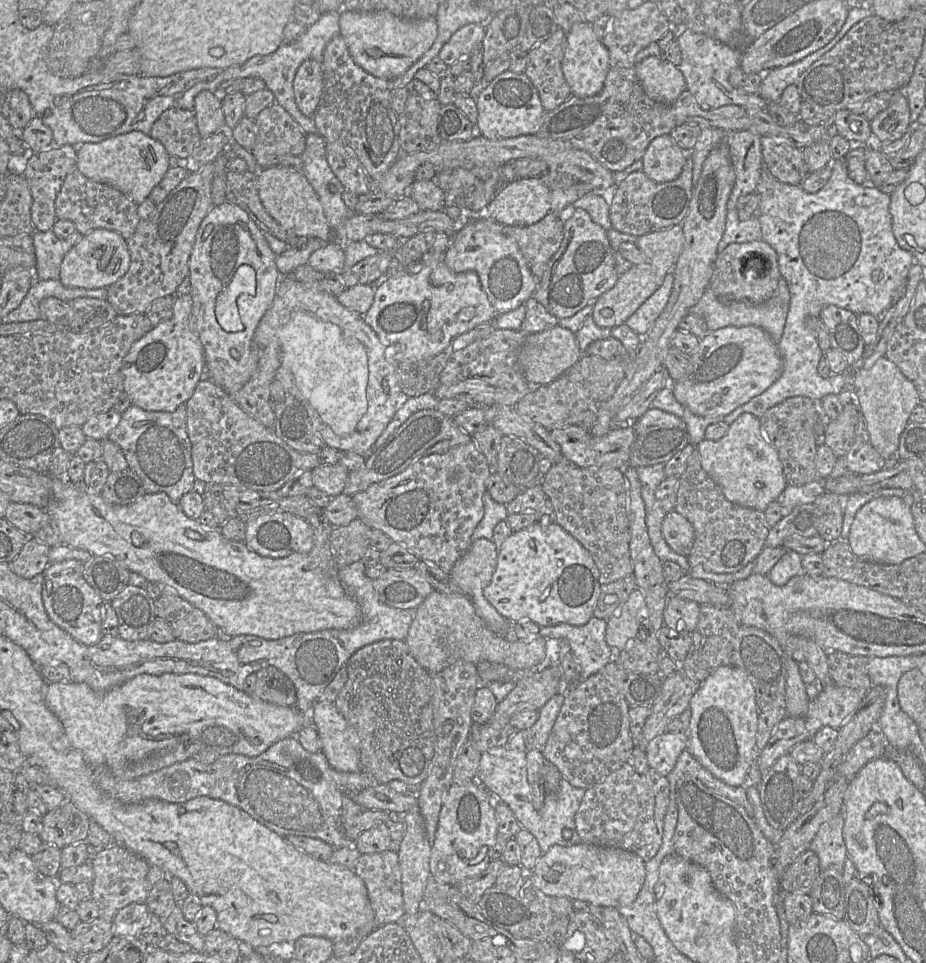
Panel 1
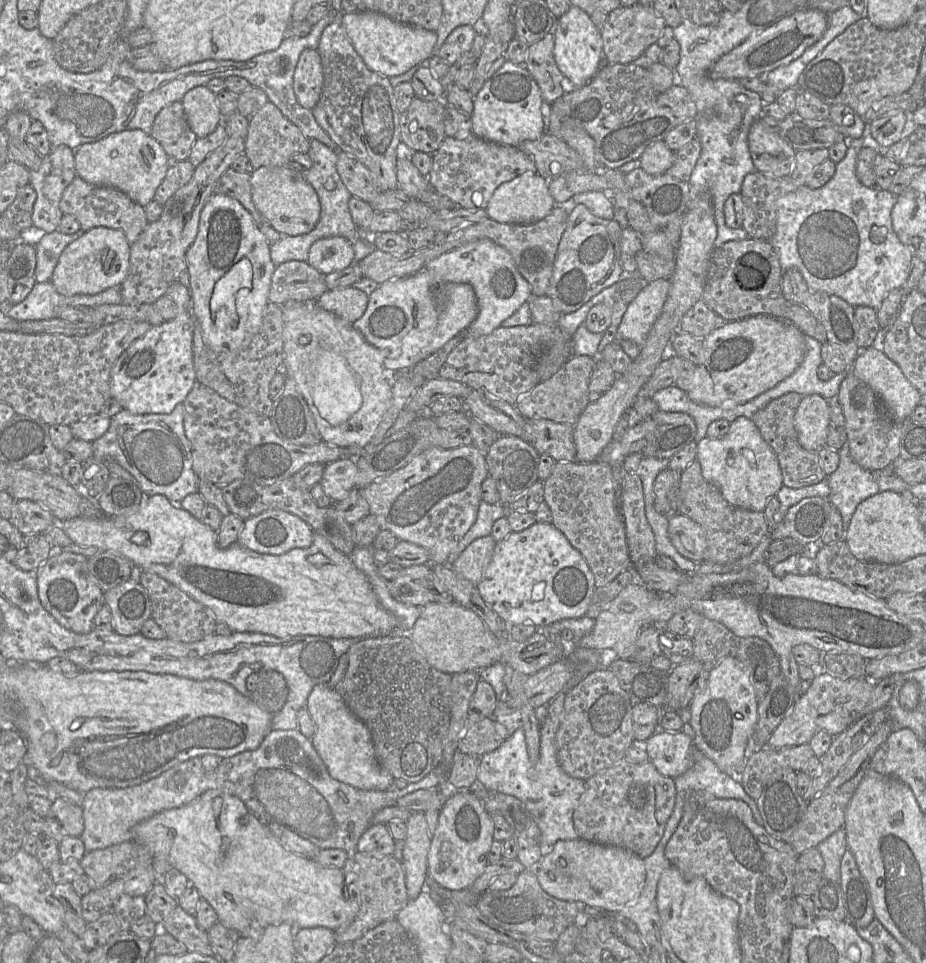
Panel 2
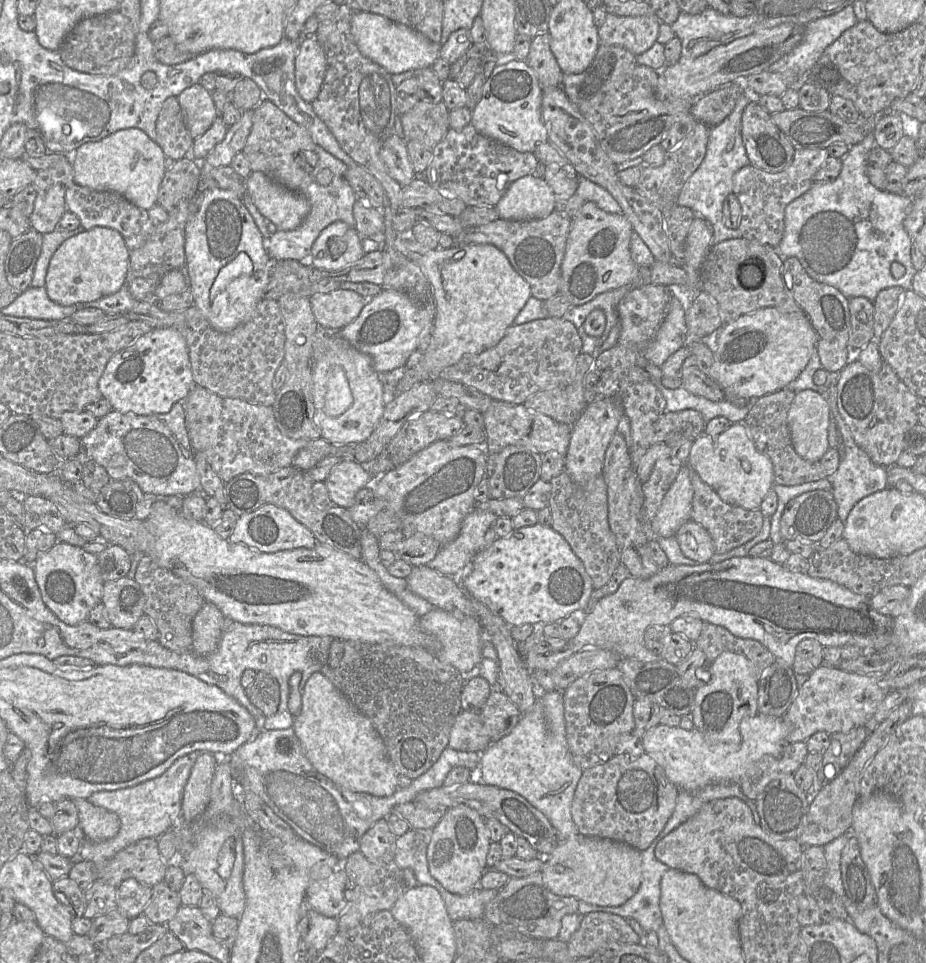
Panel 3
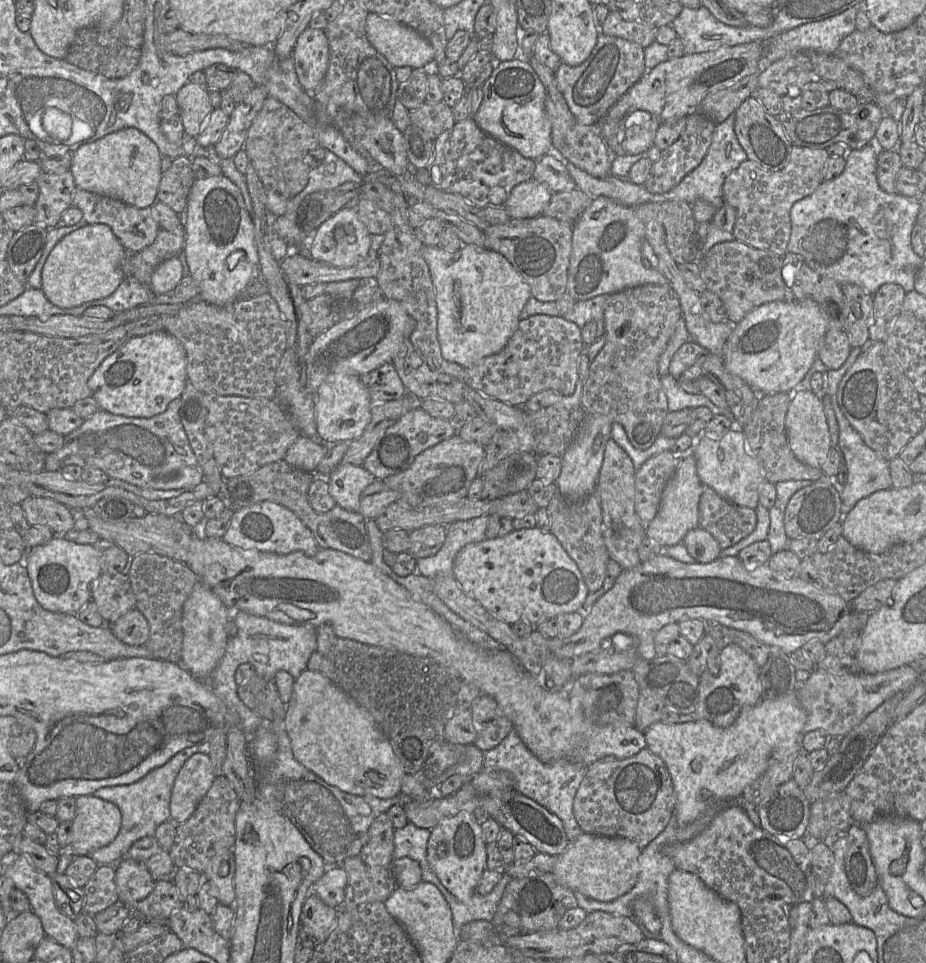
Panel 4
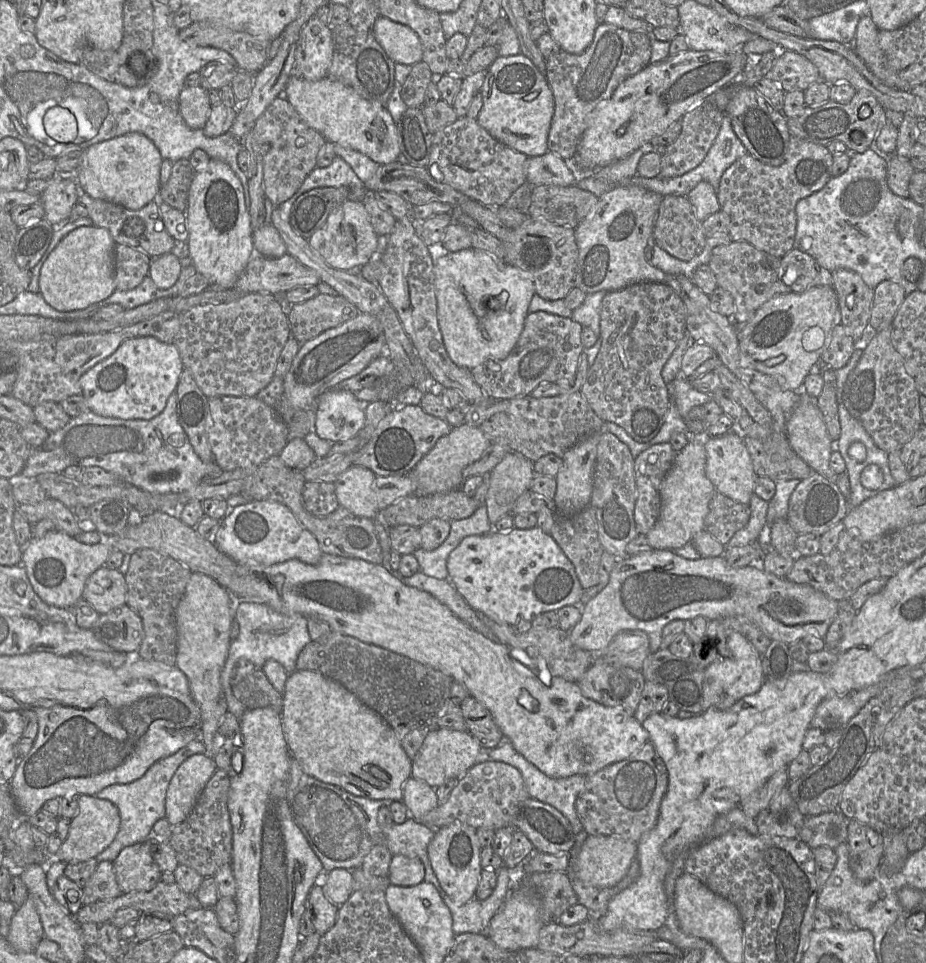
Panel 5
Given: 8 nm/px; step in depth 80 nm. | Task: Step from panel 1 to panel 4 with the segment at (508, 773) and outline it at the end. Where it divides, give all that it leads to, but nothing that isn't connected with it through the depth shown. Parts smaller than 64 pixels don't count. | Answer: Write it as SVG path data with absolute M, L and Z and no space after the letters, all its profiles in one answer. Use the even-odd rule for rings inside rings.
M514 729L498 746L484 752L483 756L484 770L509 772L512 775L513 789L516 792L534 800L555 814L562 821L570 842L583 833L574 817L573 803L577 790L585 776L586 767L581 762L567 759L558 759L549 763L542 762L527 748Z

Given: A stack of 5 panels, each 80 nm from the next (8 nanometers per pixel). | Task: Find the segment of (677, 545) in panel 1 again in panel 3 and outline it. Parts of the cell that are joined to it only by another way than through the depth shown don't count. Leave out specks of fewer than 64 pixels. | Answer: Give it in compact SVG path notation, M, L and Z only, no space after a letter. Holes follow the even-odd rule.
M692 519L686 521L675 535L682 553L699 564L708 563L715 554L711 536Z

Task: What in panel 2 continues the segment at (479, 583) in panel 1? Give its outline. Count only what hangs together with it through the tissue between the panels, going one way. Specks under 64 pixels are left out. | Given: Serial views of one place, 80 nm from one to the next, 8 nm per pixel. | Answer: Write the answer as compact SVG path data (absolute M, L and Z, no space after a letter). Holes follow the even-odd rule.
M492 535L476 539L461 553L451 568L476 586L491 562L496 543Z

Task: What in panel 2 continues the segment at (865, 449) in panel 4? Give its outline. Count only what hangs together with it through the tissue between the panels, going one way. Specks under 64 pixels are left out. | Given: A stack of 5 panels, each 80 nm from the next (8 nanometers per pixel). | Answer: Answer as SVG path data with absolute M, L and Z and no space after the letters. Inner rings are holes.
M848 441L838 451L838 455L838 467L826 479L830 489L828 499L841 515L843 529L841 540L845 541L847 529L857 506L880 491L873 472L853 461Z

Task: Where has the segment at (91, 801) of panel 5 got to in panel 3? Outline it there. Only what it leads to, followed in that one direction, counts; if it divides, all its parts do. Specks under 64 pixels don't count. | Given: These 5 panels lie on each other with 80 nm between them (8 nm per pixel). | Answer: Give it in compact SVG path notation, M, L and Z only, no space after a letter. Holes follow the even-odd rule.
M70 799L78 811L78 829L82 839L100 842L114 837L120 828L117 814L92 804L88 799Z

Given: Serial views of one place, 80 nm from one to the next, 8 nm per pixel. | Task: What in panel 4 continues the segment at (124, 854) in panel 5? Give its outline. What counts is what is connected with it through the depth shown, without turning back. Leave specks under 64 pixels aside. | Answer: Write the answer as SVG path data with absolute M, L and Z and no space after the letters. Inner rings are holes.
M124 857L115 865L115 883L119 896L117 903L131 907L136 902L146 898L153 891L156 881L152 878L144 863Z

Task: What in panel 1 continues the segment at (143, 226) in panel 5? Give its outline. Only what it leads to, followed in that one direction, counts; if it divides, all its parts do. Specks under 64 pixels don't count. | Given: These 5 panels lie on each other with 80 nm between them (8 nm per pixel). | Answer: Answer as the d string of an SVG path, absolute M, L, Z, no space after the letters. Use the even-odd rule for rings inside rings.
M76 167L68 173L57 195L55 211L58 220L73 222L83 236L95 229L106 229L119 233L127 241L141 221L136 203L116 188L88 179Z

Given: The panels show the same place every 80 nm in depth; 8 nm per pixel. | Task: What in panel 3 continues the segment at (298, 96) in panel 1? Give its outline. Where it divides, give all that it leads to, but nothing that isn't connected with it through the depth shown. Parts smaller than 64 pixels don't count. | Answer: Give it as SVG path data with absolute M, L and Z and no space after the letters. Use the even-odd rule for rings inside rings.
M315 35L304 37L295 59L295 85L308 103L318 96L326 74L326 57Z

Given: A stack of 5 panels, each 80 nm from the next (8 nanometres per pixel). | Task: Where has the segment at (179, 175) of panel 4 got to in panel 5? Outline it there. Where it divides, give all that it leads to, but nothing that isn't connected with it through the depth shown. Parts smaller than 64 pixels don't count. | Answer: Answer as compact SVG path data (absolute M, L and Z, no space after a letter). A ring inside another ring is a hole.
M188 159L174 162L168 182L160 188L159 199L177 210L185 212L188 207L188 194L194 172Z

